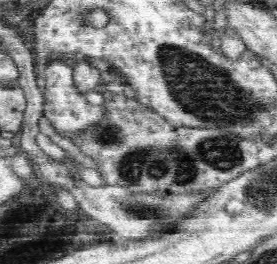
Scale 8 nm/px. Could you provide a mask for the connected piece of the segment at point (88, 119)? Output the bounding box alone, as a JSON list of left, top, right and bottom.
[43,59,105,139]

